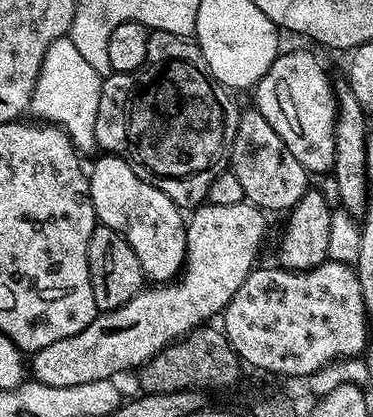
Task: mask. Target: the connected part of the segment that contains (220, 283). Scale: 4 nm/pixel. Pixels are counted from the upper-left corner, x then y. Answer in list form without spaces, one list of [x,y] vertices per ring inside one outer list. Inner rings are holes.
[[[249,201],[231,203],[225,207],[203,203],[189,214],[186,227],[186,264],[171,282],[147,286],[120,308],[99,312],[88,327],[74,336],[50,343],[35,354],[30,361],[33,380],[50,387],[74,387],[81,383],[107,381],[128,369],[138,369],[174,341],[188,337],[193,329],[213,322],[226,305],[240,291],[244,279],[256,268],[258,248],[266,237],[267,214]]]

